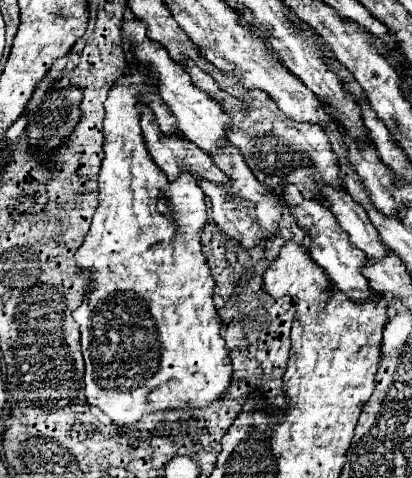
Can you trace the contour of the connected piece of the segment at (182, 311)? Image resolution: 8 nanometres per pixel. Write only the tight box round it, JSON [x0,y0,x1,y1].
[72,68,232,430]

